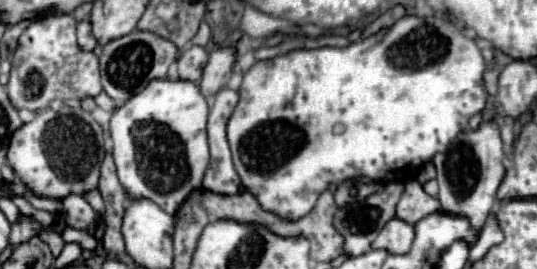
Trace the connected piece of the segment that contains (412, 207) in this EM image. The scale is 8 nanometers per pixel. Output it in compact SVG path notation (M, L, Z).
M408 181L406 189L398 201L396 207L396 217L414 225L418 223L422 217L434 213L434 211L442 211L440 209L440 201L430 197L428 193L424 193L422 185L418 181Z

